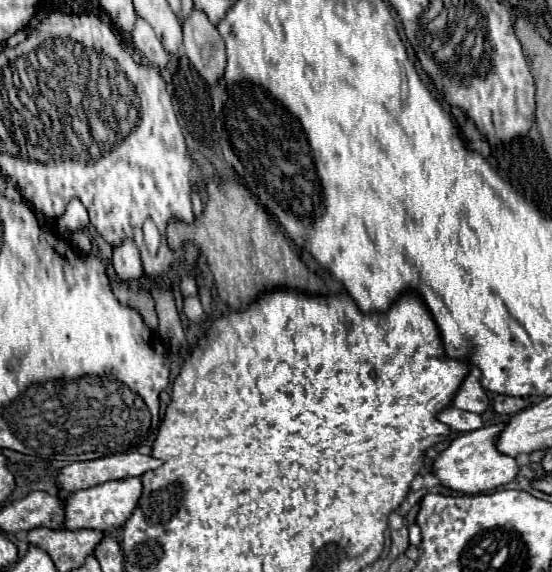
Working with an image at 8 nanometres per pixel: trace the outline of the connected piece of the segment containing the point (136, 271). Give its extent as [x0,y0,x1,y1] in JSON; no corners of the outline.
[112,240,142,282]

